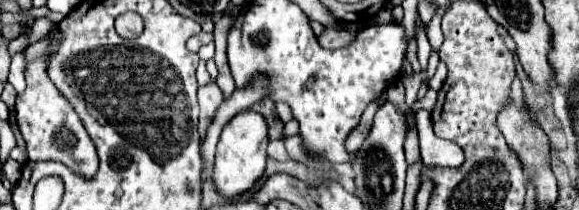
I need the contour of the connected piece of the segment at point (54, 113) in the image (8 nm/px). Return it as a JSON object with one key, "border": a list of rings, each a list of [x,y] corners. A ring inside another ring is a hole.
{"border":[[[59,27],[56,28],[56,32],[59,33],[50,40],[48,52],[44,56],[28,62],[28,66],[26,66],[26,90],[22,94],[18,94],[18,98],[16,98],[18,128],[26,142],[30,160],[58,160],[58,162],[66,164],[68,168],[72,168],[76,174],[94,176],[98,170],[96,148],[94,148],[84,124],[80,122],[78,114],[74,112],[72,104],[58,92],[58,88],[52,84],[52,80],[46,74],[46,68],[48,68],[62,38]]]}

